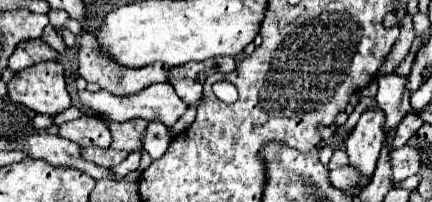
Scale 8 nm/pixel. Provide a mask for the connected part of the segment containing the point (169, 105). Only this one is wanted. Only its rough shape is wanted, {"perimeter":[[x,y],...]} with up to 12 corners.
{"perimeter":[[168,83],[134,95],[78,91],[92,115],[172,127],[188,105]]}

